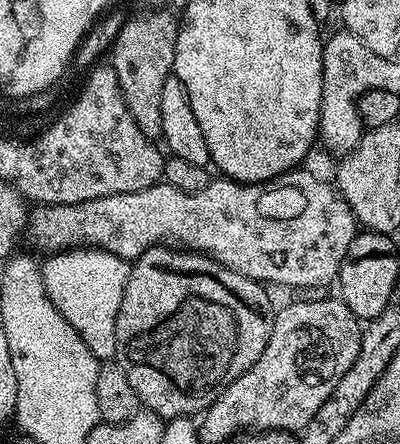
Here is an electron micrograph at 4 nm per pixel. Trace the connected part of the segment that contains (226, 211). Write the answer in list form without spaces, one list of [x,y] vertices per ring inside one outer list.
[[[293,170],[290,172],[285,172],[282,180],[283,183],[286,182],[288,184],[284,184],[281,186],[281,188],[272,188],[276,186],[269,186],[267,183],[262,184],[242,184],[238,180],[230,180],[227,178],[219,178],[220,180],[216,180],[216,178],[209,179],[208,185],[206,186],[206,190],[198,190],[194,194],[186,194],[182,190],[174,190],[174,186],[170,186],[166,183],[158,183],[154,186],[150,186],[146,190],[142,190],[141,192],[131,192],[130,194],[110,194],[109,196],[103,196],[102,198],[94,198],[93,200],[87,200],[86,202],[78,202],[77,204],[45,204],[43,206],[36,206],[31,209],[28,223],[26,225],[26,238],[28,236],[28,240],[30,243],[33,244],[36,248],[41,248],[42,251],[44,251],[44,254],[51,254],[54,252],[62,252],[70,248],[83,248],[85,246],[90,248],[101,248],[103,252],[109,252],[110,254],[114,254],[118,258],[122,258],[123,260],[129,261],[129,262],[135,262],[141,254],[143,254],[146,250],[150,250],[151,248],[158,248],[161,246],[175,246],[181,250],[187,250],[190,252],[203,252],[204,255],[212,257],[212,259],[217,260],[222,266],[226,266],[230,270],[234,270],[238,274],[242,274],[246,278],[250,278],[251,280],[258,280],[263,282],[265,285],[273,286],[272,284],[285,284],[288,288],[320,288],[323,286],[323,284],[328,284],[337,279],[340,275],[340,267],[342,266],[342,262],[346,258],[346,250],[350,250],[350,242],[354,242],[354,238],[358,235],[358,225],[356,223],[356,216],[352,211],[350,210],[350,206],[347,204],[345,200],[340,197],[340,193],[336,191],[335,187],[331,183],[328,184],[324,180],[319,180],[316,176],[311,176],[308,172],[300,172],[304,170]]]

